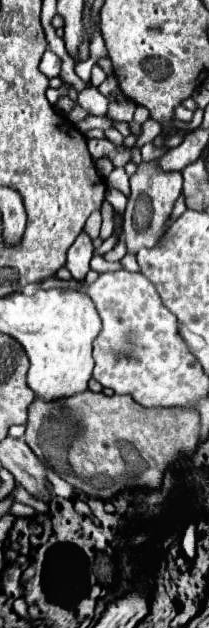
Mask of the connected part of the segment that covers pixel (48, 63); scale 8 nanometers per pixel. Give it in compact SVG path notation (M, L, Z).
M46 50L44 52L44 58L40 62L40 70L48 76L48 78L54 78L60 74L60 66L62 66L62 60L52 52L52 50Z

